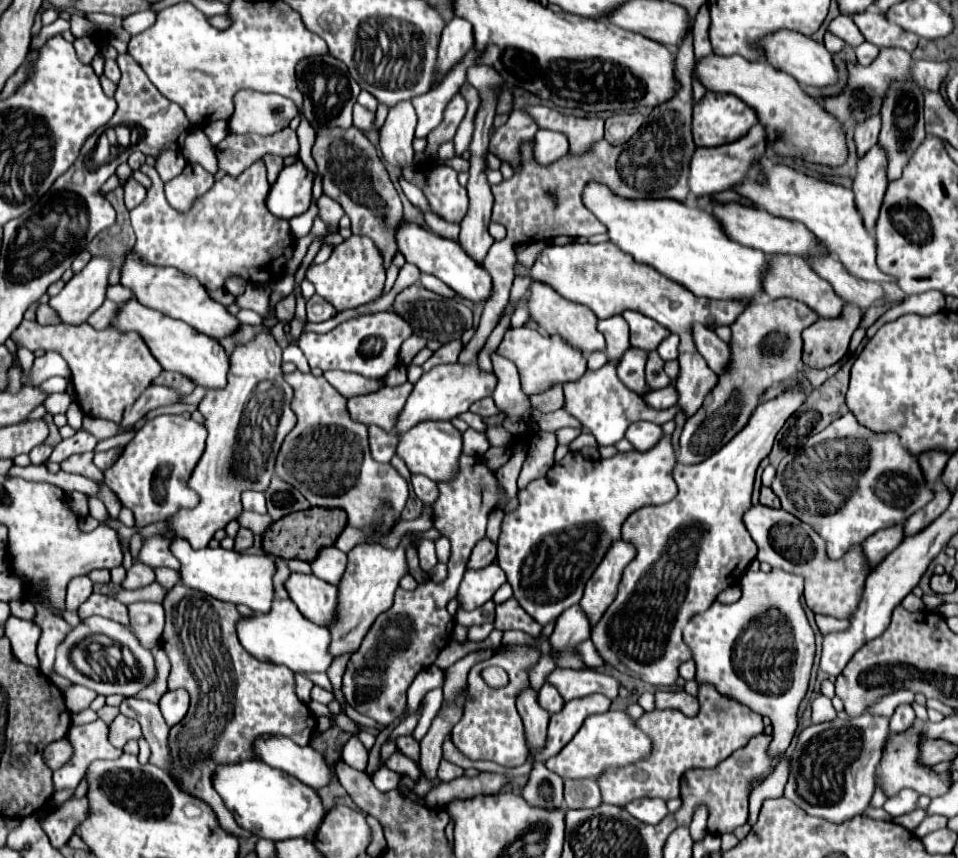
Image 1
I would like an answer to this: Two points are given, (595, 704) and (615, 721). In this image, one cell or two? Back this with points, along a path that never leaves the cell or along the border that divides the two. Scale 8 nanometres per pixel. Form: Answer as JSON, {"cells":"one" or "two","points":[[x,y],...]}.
{"cells":"two","points":[[545,763],[549,758],[557,756],[563,750],[573,739],[573,736],[581,729],[583,722],[589,716],[604,714],[612,707]]}

